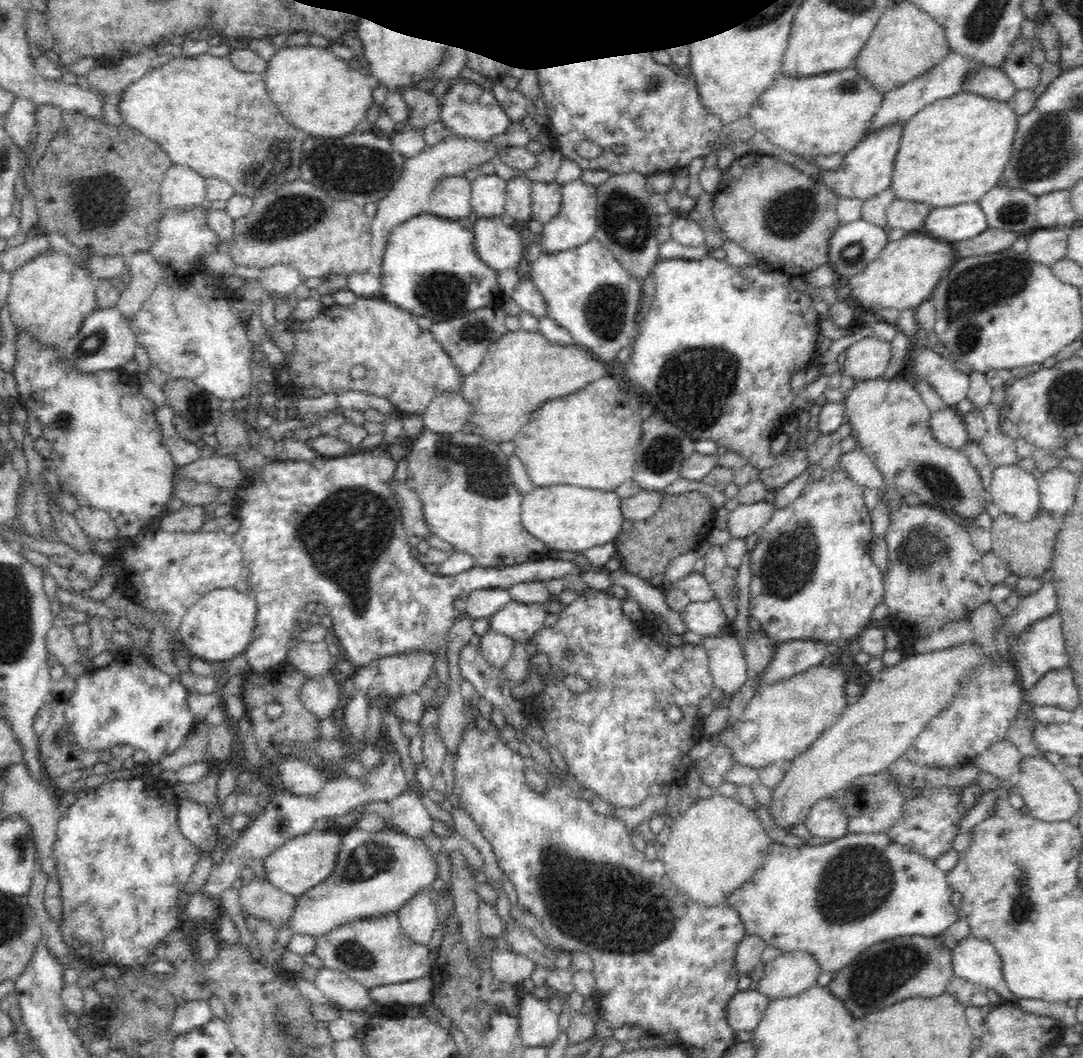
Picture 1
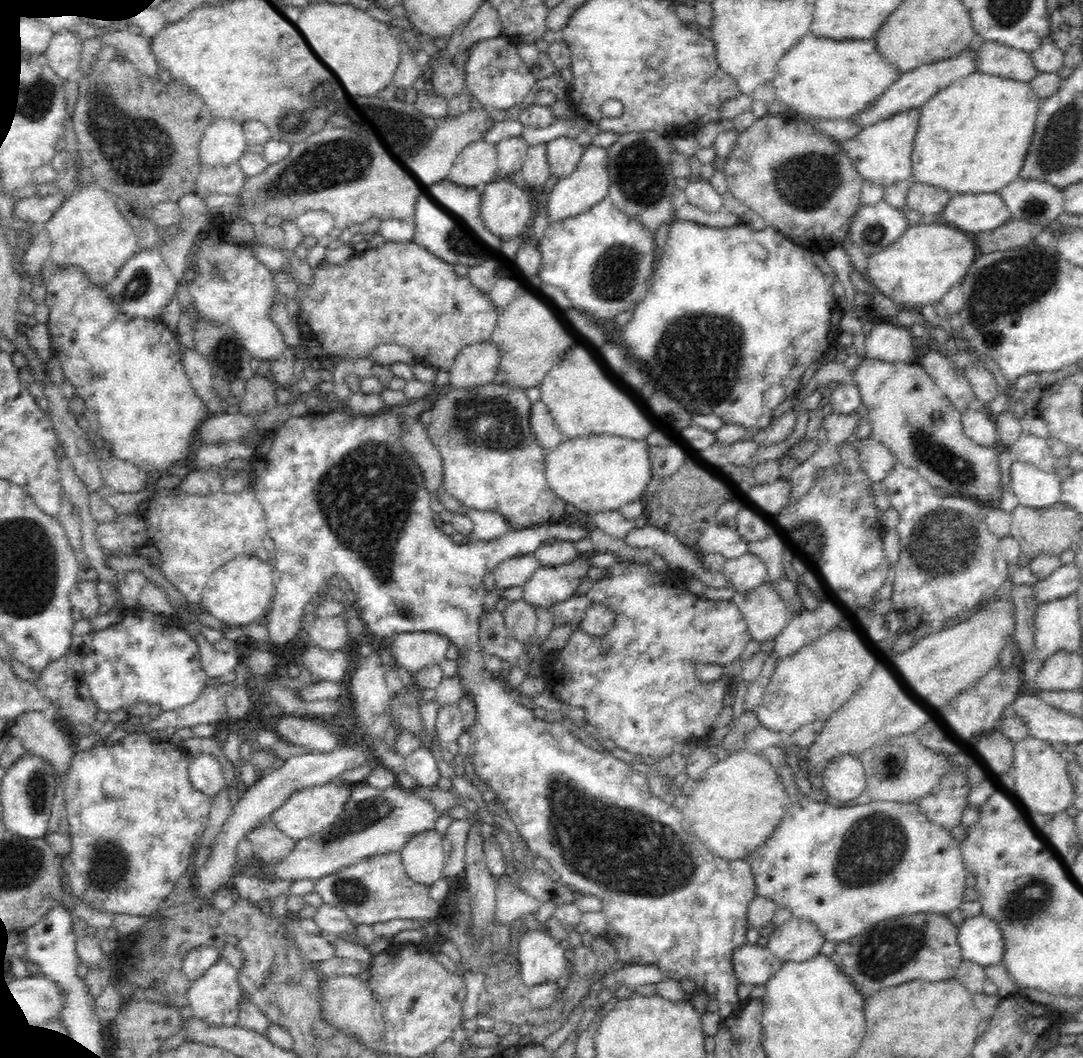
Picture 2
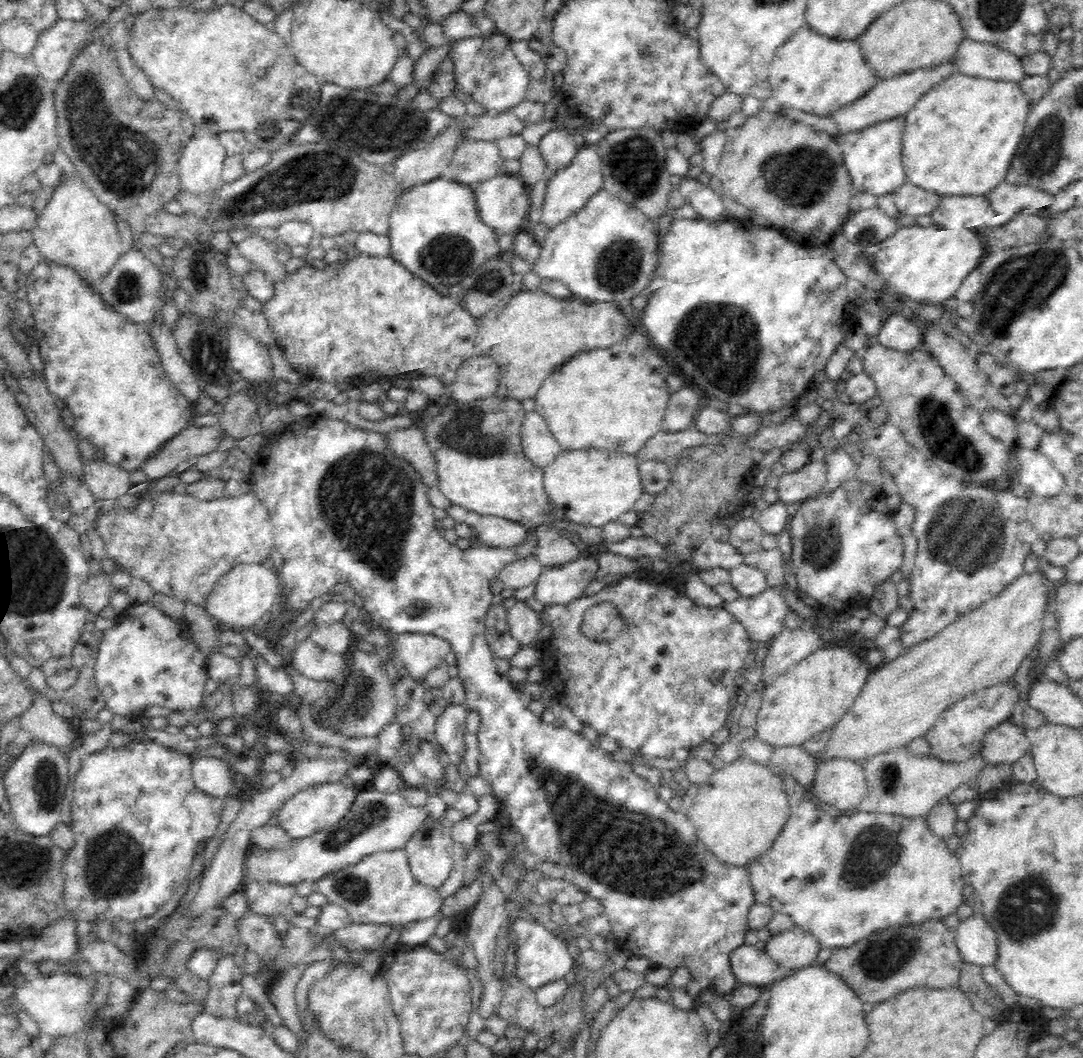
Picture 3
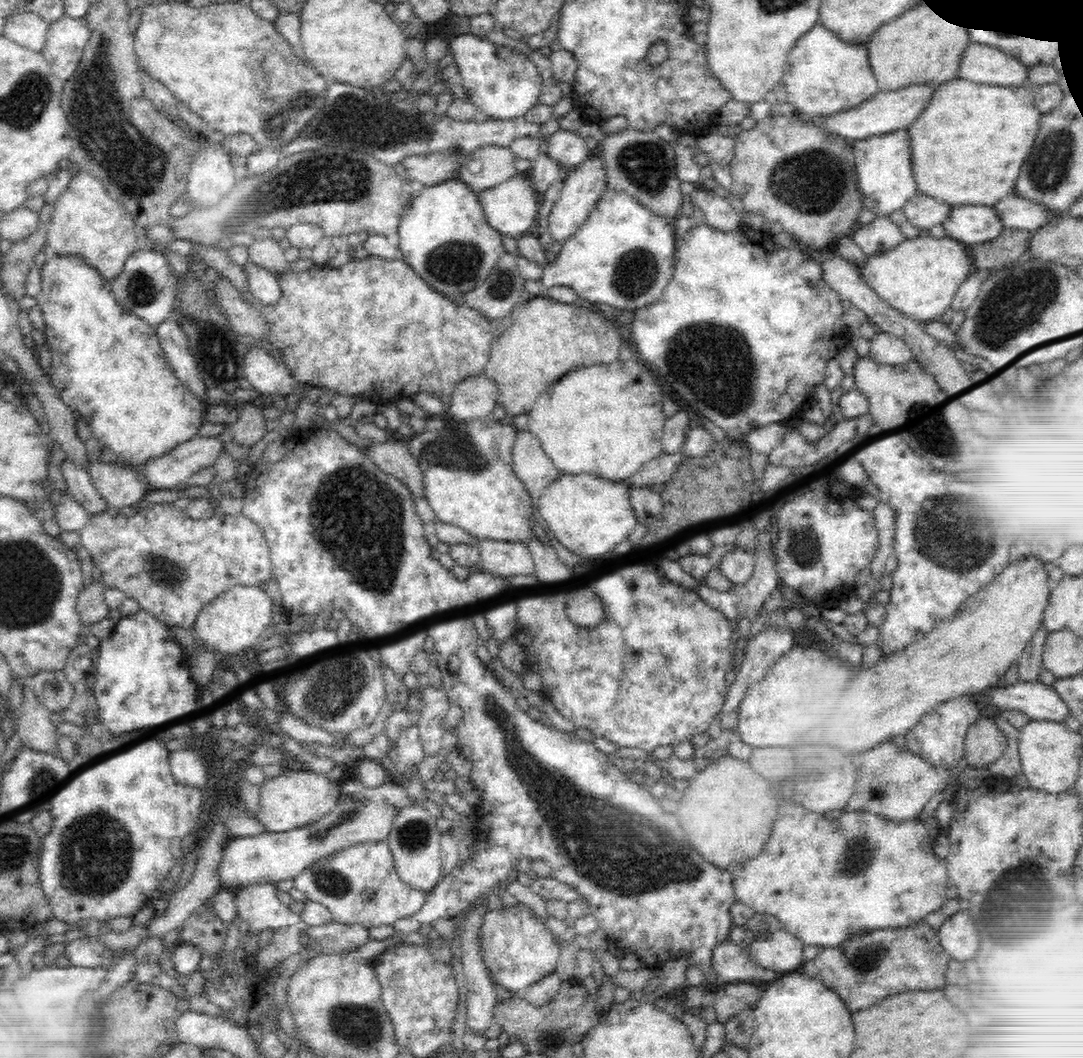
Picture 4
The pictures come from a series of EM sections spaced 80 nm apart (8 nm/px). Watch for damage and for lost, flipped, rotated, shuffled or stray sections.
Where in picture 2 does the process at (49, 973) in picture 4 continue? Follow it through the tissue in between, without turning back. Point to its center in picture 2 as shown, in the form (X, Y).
(34, 1000)

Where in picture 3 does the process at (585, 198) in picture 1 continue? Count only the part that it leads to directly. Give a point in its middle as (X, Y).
(569, 191)

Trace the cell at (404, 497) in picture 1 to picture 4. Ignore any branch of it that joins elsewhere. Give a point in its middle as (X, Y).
(394, 458)

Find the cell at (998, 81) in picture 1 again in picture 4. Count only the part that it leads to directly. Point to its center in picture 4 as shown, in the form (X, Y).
(982, 65)

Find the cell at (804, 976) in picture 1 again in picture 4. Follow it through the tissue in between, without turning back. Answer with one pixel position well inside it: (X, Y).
(781, 952)

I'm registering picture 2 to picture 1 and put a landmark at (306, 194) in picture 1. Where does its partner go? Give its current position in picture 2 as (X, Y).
(350, 139)

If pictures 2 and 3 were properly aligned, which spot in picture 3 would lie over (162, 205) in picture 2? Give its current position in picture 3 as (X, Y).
(148, 212)

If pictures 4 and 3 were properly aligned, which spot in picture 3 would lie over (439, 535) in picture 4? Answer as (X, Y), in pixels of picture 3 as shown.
(442, 516)

